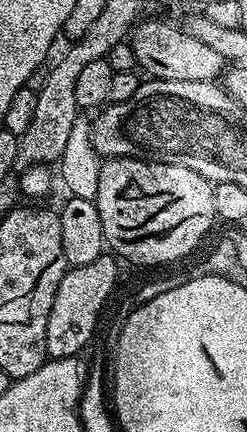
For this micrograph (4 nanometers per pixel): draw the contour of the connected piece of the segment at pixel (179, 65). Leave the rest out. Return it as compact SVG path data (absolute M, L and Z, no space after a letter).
M145 22L132 31L131 45L137 65L146 70L150 79L191 80L192 82L211 82L222 77L227 63L219 52L214 52L208 44L199 44L188 29L172 26L169 22Z

